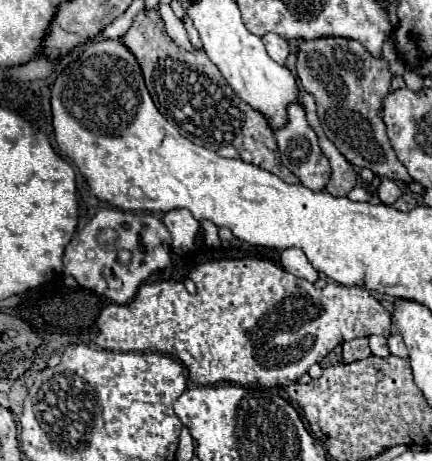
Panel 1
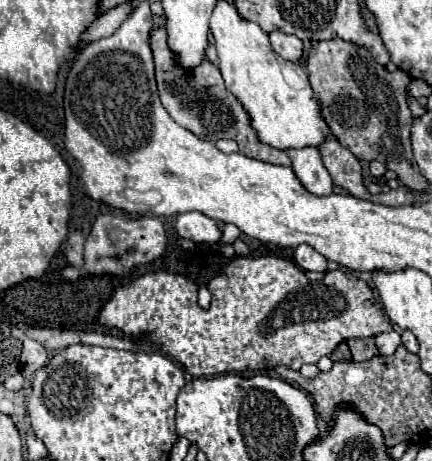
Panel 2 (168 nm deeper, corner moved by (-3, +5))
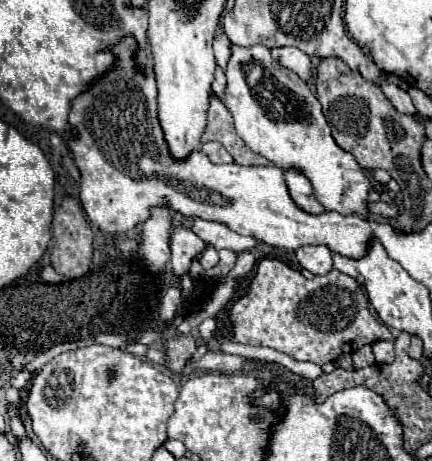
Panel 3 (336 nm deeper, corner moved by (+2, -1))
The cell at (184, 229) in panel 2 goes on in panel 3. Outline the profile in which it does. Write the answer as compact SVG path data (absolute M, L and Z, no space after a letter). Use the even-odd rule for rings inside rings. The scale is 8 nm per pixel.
M196 218L192 224L192 230L210 246L214 246L216 250L228 248L232 252L244 252L256 246L256 240L252 236L242 236L232 232L226 224L220 222L210 222L210 220L200 220Z

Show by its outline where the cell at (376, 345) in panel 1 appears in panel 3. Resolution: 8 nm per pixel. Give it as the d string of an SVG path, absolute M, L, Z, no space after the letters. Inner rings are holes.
M378 341L372 344L372 350L376 354L378 364L391 363L395 359L394 344L391 341Z

